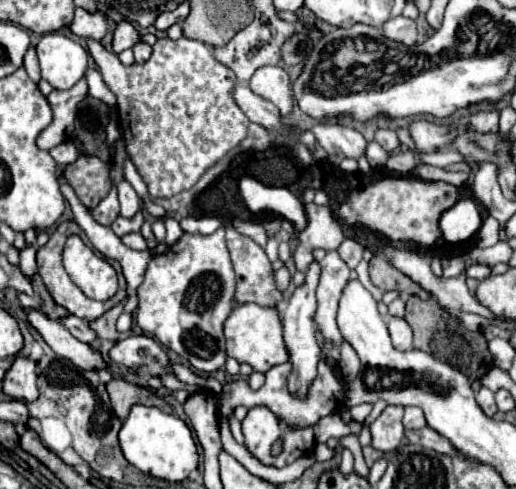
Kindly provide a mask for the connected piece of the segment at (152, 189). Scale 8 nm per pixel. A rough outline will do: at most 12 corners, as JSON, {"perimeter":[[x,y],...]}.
{"perimeter":[[85,39],[125,149],[171,197],[247,135],[235,73],[159,39],[139,73]]}

